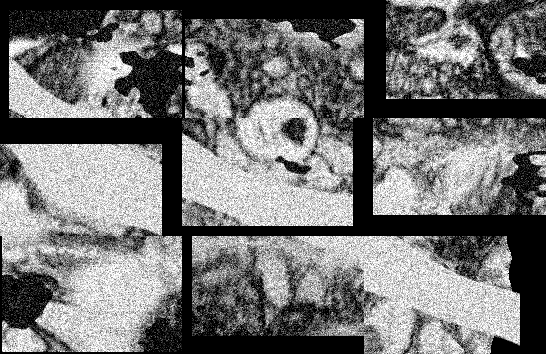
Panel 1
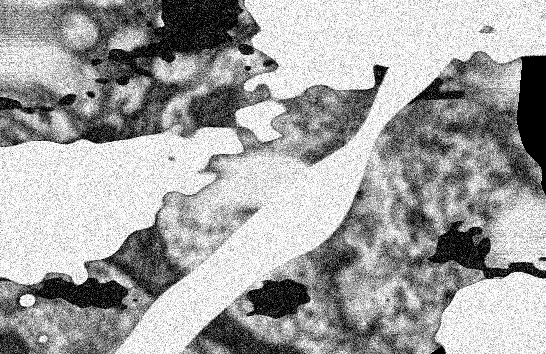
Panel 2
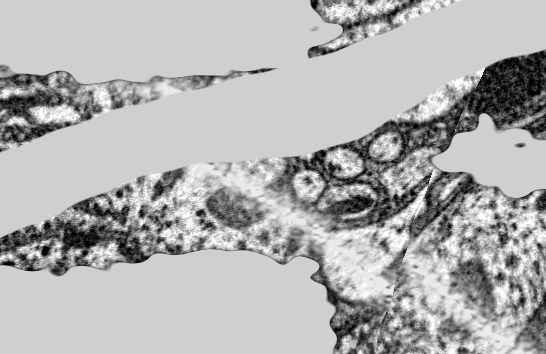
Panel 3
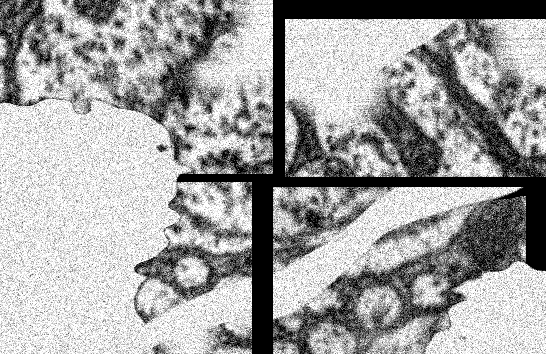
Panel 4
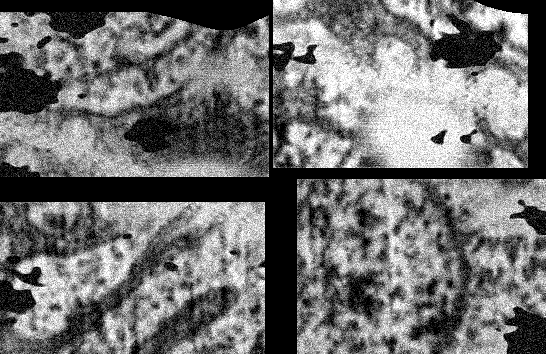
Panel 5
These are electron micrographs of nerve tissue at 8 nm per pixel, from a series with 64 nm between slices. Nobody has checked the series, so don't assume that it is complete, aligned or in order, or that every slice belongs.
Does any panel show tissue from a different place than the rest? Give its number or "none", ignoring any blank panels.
1

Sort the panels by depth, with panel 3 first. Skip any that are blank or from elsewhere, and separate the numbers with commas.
3, 2, 4, 5

